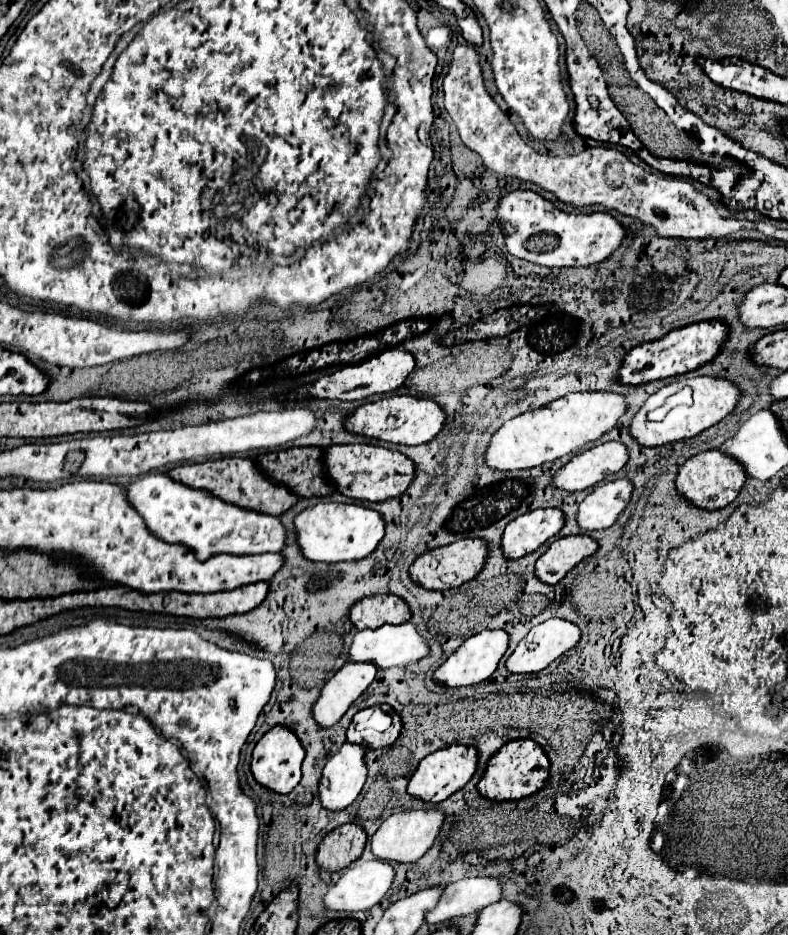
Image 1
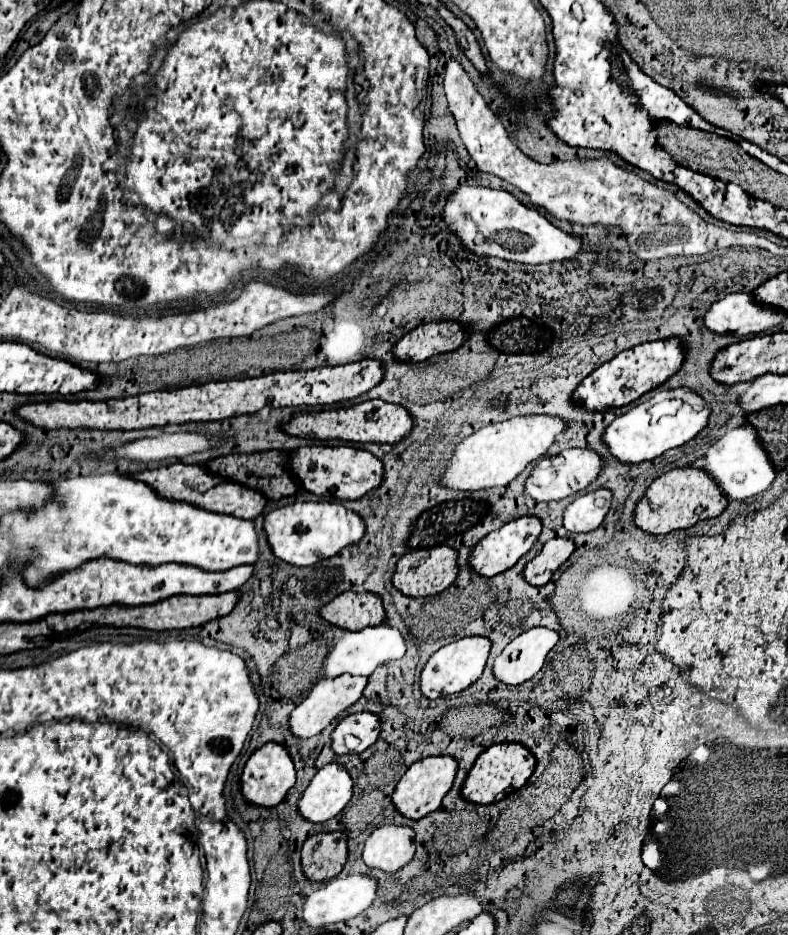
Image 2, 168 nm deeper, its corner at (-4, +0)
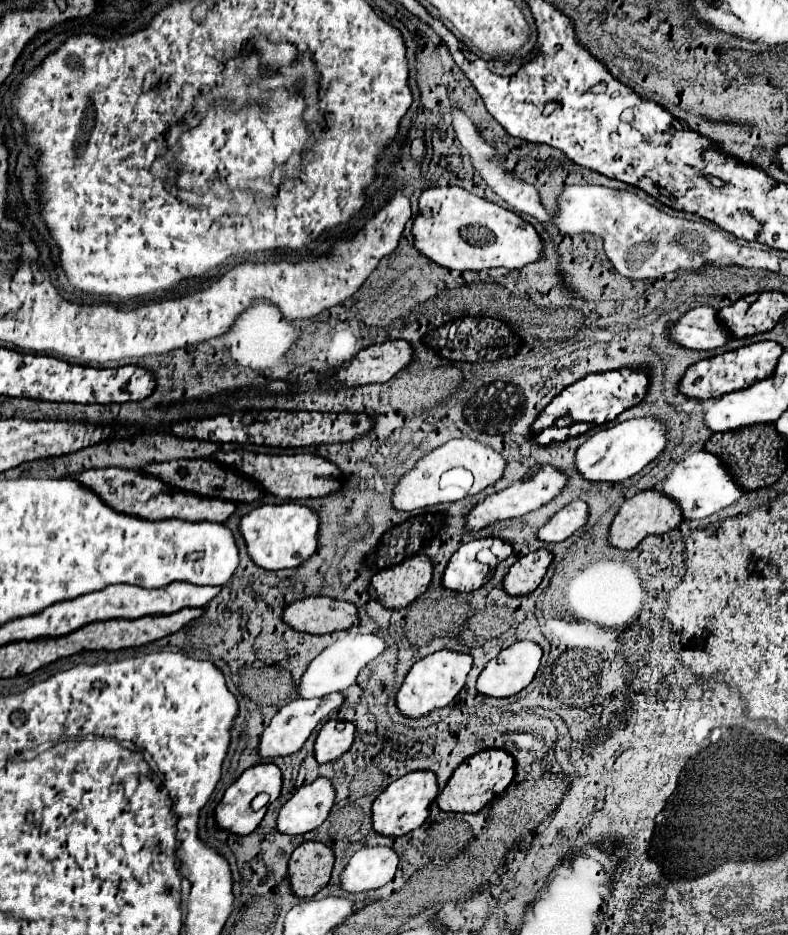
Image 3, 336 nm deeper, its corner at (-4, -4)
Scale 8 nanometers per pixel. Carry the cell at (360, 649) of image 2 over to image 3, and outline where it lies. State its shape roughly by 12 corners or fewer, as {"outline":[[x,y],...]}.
{"outline":[[339,633],[307,667],[299,697],[345,691],[383,655],[379,635]]}

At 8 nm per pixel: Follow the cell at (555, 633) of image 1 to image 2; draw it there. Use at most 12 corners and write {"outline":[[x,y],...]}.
{"outline":[[533,627],[493,663],[505,685],[529,681],[559,635]]}

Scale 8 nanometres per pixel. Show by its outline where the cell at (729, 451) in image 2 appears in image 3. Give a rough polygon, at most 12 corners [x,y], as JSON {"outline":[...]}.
{"outline":[[693,453],[661,491],[685,521],[709,517],[745,493],[719,457]]}

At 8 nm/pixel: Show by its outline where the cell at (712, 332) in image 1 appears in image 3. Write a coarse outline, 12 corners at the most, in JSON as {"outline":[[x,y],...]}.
{"outline":[[651,367],[587,375],[533,423],[537,443],[613,421],[643,401]]}

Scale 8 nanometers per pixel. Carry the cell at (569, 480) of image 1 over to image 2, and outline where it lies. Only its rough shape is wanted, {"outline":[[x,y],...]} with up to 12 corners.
{"outline":[[589,449],[535,463],[525,495],[537,503],[583,491],[603,467]]}

